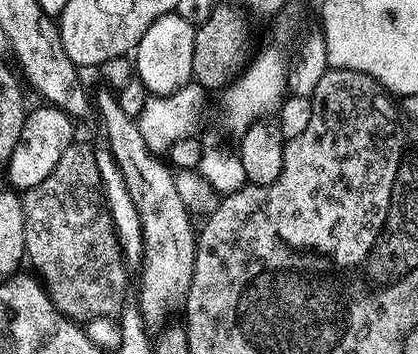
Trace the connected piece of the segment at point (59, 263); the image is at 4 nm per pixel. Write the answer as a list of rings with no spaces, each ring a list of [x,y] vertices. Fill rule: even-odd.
[[[72,143],[61,154],[53,172],[41,184],[24,191],[22,199],[26,257],[44,280],[54,306],[80,324],[99,316],[118,315],[129,298],[125,292],[129,270],[120,252],[107,201],[103,199],[103,181],[97,172],[94,149]]]

